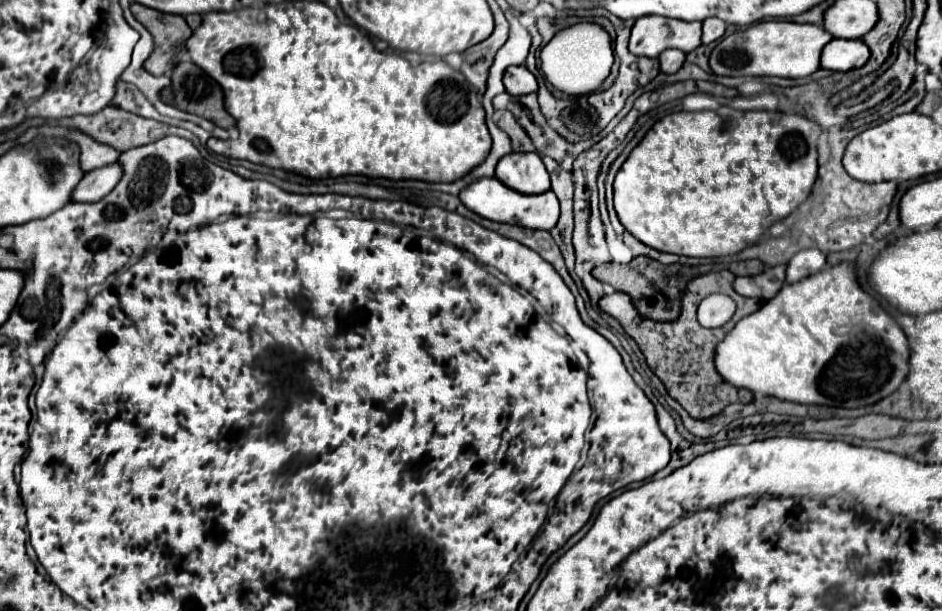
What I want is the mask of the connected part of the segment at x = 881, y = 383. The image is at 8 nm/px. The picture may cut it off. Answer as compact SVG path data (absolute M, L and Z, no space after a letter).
M854 263L828 265L816 275L784 285L766 307L736 323L726 339L718 343L716 357L716 369L722 371L732 385L784 401L830 407L866 407L878 403L898 391L910 373L906 333L894 317L890 317L882 305L860 287Z

